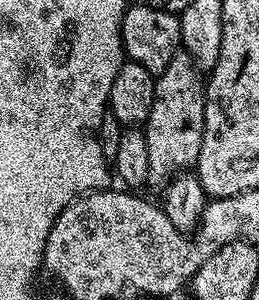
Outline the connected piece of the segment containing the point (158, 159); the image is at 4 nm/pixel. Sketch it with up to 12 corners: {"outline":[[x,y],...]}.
{"outline":[[178,54],[143,122],[149,184],[192,169],[203,146],[199,69]]}

